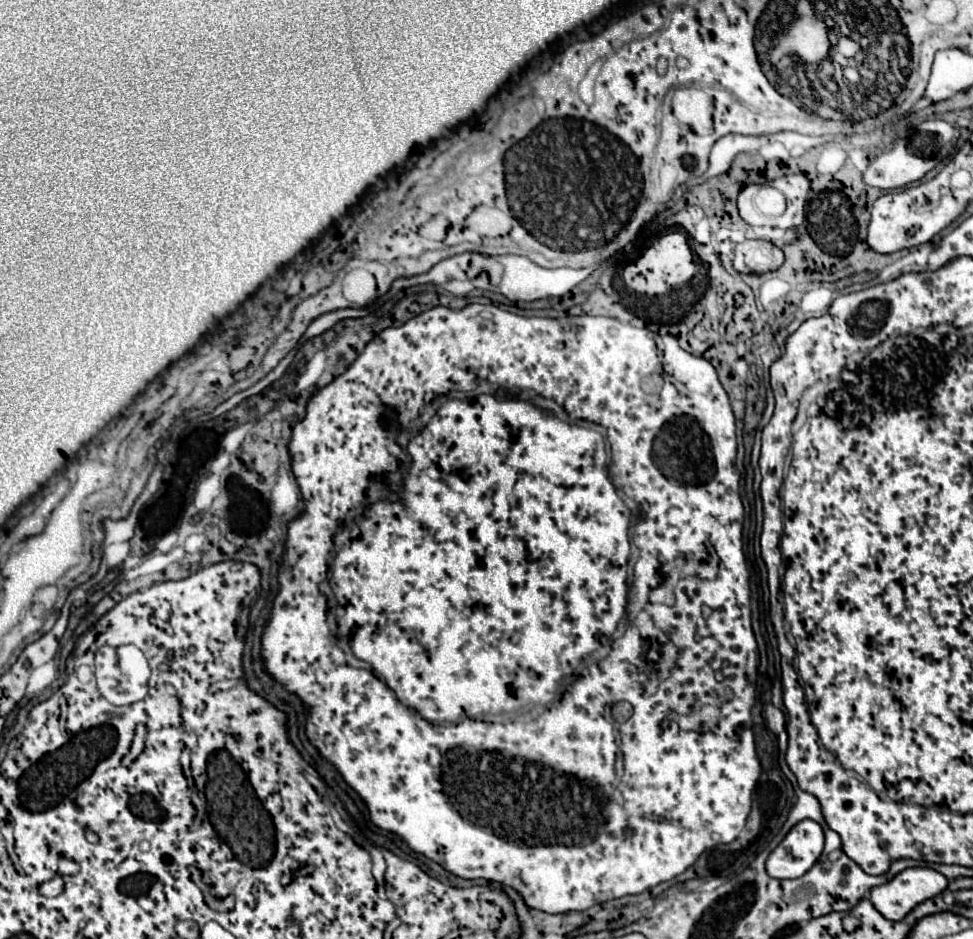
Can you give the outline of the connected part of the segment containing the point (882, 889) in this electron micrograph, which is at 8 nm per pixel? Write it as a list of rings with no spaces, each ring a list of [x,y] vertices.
[[[913,867],[895,875],[889,883],[873,887],[869,893],[875,909],[889,921],[901,921],[911,907],[941,895],[947,879],[929,867]]]

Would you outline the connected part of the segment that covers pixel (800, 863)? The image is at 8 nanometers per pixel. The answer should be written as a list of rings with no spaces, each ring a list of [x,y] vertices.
[[[799,821],[767,859],[767,873],[775,879],[803,877],[823,853],[823,829],[819,823]]]

